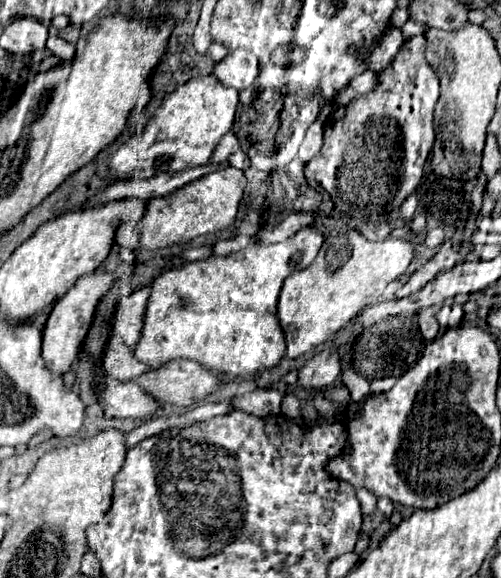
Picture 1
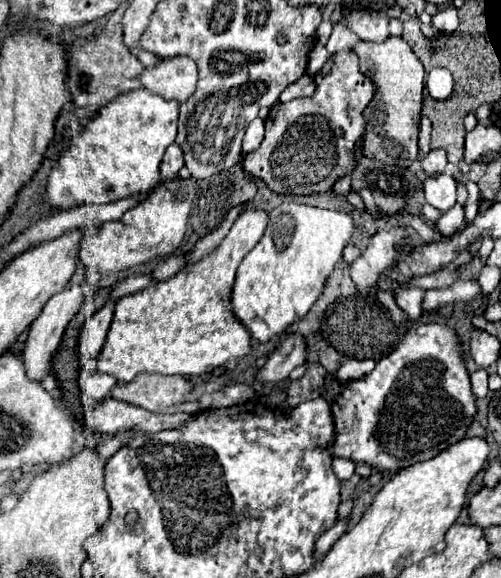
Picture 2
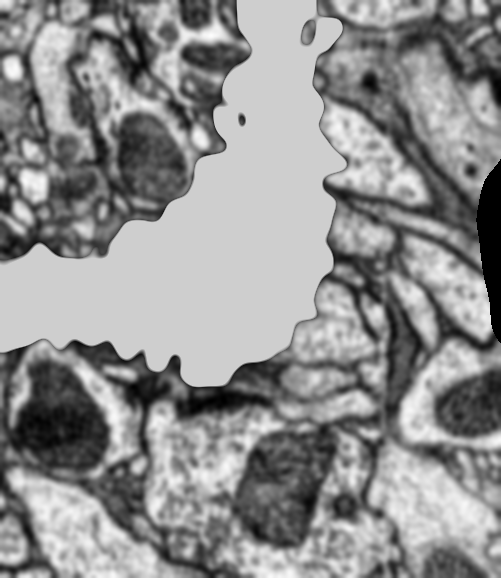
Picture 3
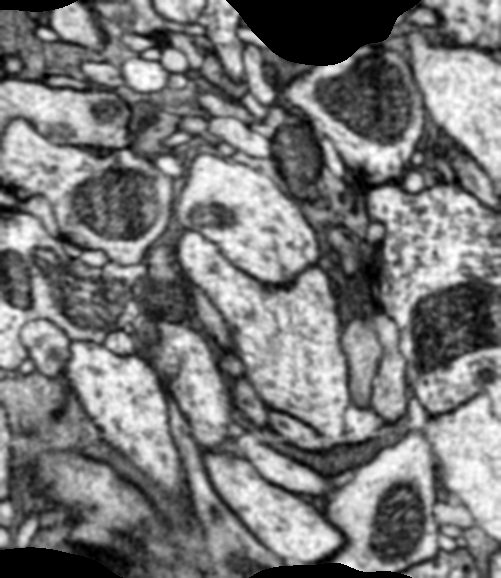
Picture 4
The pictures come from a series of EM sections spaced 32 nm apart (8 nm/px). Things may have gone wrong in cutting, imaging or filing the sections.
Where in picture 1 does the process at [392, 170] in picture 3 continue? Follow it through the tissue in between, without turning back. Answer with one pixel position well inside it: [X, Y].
[182, 132]

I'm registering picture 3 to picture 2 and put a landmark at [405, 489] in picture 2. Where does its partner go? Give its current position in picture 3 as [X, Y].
[84, 509]

